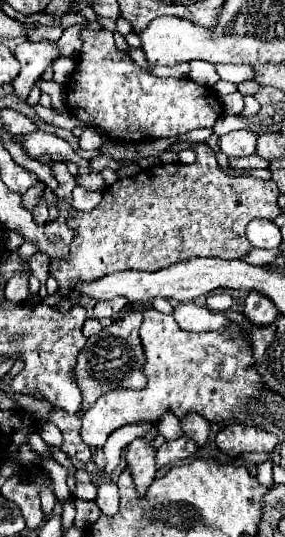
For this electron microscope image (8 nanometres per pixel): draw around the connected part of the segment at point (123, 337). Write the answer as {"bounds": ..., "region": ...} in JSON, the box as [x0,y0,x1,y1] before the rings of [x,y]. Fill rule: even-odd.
{"bounds":[75,311,147,409],"region":[[[131,311],[129,317],[111,323],[109,327],[101,329],[101,333],[87,339],[87,345],[79,353],[75,365],[75,379],[83,393],[81,409],[89,409],[105,391],[113,387],[133,387],[133,389],[145,387],[147,379],[145,375],[141,375],[141,361],[143,361],[141,339],[139,339],[141,321],[143,321],[143,313]]]}

